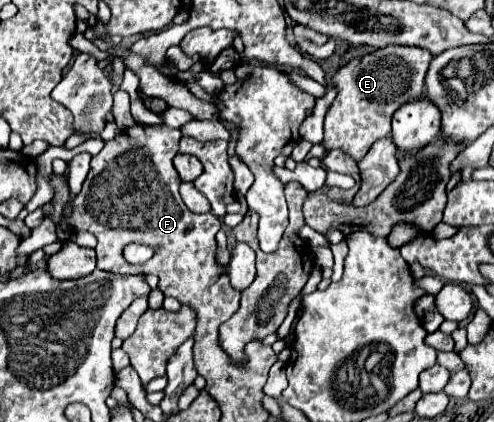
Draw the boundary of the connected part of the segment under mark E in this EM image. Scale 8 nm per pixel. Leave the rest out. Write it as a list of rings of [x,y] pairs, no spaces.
[[[385,47],[365,57],[353,59],[349,65],[341,67],[333,79],[333,85],[339,89],[339,93],[325,115],[323,147],[343,147],[355,161],[359,161],[377,139],[383,139],[391,133],[391,117],[397,111],[397,107],[401,107],[401,103],[405,103],[407,99],[421,97],[431,59],[433,55],[419,47]]]

